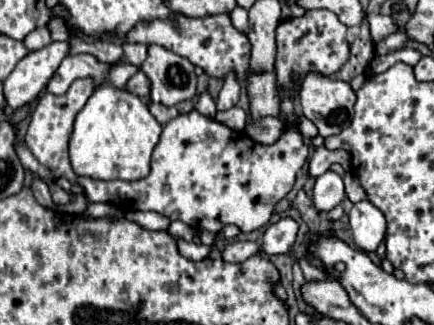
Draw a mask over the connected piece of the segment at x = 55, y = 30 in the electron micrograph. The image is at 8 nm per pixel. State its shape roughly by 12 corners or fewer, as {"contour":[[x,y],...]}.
{"contour":[[51,19],[48,29],[53,41],[70,36],[65,21]]}

